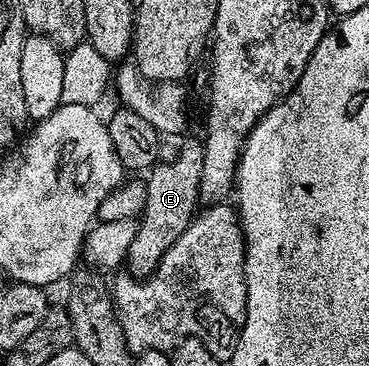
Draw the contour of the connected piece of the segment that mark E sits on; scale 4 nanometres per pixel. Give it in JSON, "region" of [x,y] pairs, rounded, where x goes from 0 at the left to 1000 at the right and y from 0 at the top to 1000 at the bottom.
{"region":[[[542,380],[488,385],[491,407],[472,437],[428,443],[401,462],[393,516],[398,552],[377,593],[371,637],[339,697],[339,721],[352,754],[390,760],[431,727],[442,694],[463,683],[463,661],[485,653],[485,639],[507,628],[539,577],[545,546],[545,489],[550,486],[550,421],[556,396]]]}

